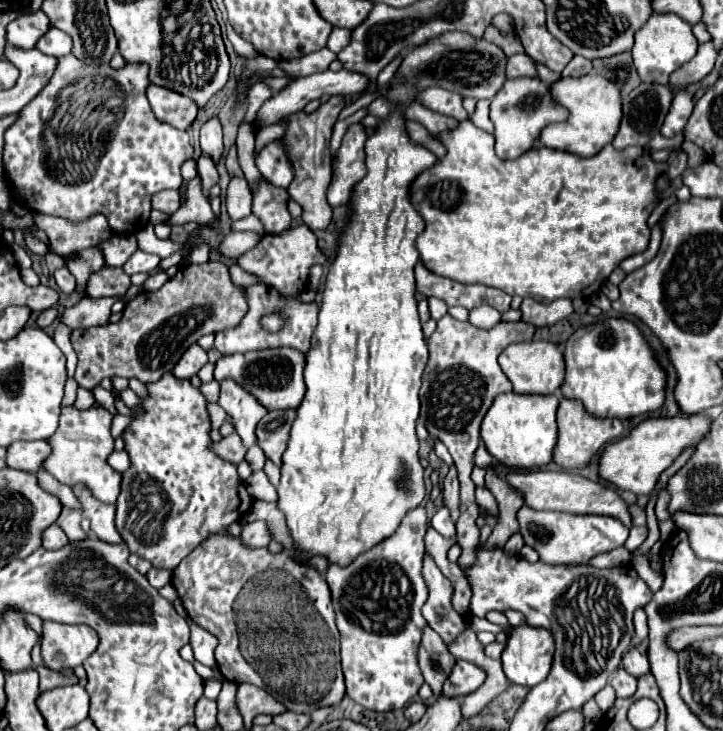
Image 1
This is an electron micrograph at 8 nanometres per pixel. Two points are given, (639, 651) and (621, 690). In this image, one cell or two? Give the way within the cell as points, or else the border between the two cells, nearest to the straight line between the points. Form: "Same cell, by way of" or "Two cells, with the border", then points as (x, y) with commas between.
Two cells, with the border (621, 665), (624, 665), (626, 672), (629, 672), (632, 676), (635, 676), (637, 679)

